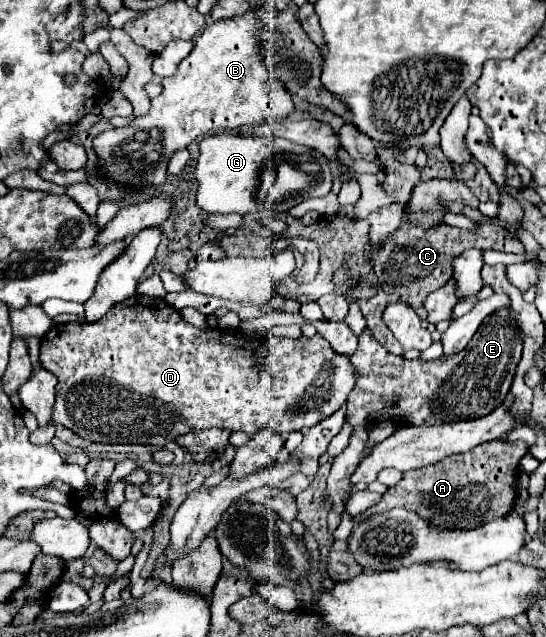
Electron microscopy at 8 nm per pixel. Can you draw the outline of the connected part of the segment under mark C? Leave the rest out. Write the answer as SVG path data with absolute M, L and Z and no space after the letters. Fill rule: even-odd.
M332 215L328 217L328 221L324 219L316 225L304 227L304 231L310 239L316 239L320 247L320 273L316 281L332 281L334 273L340 267L352 271L352 277L356 277L356 303L360 305L362 315L366 317L366 325L376 341L380 341L380 315L388 303L406 301L408 307L412 307L420 317L424 317L424 299L450 279L450 263L462 251L476 247L482 251L496 249L504 253L522 253L524 249L522 243L510 239L510 235L502 231L502 227L492 223L480 225L474 231L448 225L428 227L428 231L424 231L422 227L412 227L412 223L402 223L388 239L384 239L380 249L372 249L370 227L366 221L360 219L354 221Z

